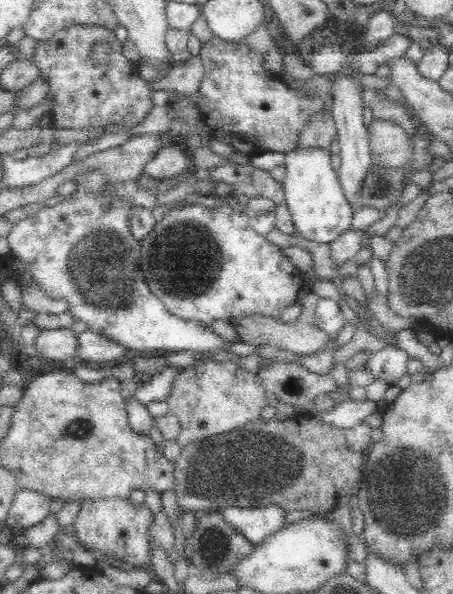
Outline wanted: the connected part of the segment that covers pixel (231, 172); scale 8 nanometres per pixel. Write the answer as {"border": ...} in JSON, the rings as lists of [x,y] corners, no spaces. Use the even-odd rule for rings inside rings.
{"border":[[[222,164],[212,173],[212,178],[232,185],[233,192],[240,192],[248,198],[264,197],[275,204],[284,203],[283,185],[268,171],[255,166]]]}

